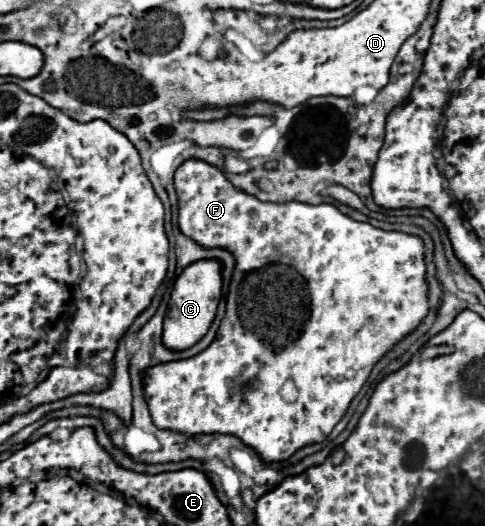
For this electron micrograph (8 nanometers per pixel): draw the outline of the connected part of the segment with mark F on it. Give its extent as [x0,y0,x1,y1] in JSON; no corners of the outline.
[143,160,429,462]

